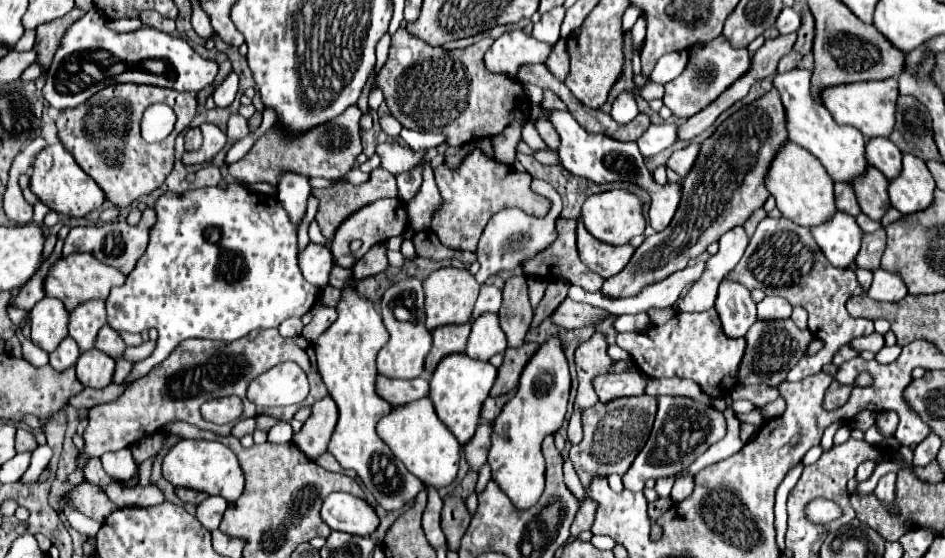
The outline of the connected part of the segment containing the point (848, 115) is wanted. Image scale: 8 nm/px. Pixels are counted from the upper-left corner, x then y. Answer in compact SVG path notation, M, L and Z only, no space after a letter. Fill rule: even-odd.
M896 78L880 80L880 82L858 82L858 84L846 84L846 86L832 86L822 92L824 106L832 112L834 120L838 124L850 124L858 128L864 138L876 138L876 136L890 136L890 130L894 130L894 108L898 98L898 82Z

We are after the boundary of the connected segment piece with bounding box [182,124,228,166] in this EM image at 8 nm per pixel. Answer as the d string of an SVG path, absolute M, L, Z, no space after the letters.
M202 124L200 126L202 134L204 134L204 142L200 146L200 150L196 152L184 152L182 156L182 162L186 166L200 166L200 164L206 164L208 160L212 160L224 146L226 146L226 140L228 136L214 124Z

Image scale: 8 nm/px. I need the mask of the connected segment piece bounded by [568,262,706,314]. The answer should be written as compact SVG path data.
M696 262L694 266L688 266L684 270L674 272L666 280L644 288L634 298L612 300L612 298L602 296L602 292L586 292L580 286L570 286L568 298L574 300L574 302L584 302L584 304L590 304L590 306L604 308L612 314L638 314L638 312L652 310L652 308L672 308L676 304L676 300L680 298L682 290L688 284L698 282L698 278L704 274L704 270L706 270L706 264Z

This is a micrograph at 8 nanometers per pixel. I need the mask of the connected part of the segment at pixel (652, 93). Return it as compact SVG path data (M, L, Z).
M648 84L648 86L642 88L640 94L642 94L644 100L654 100L654 98L662 100L664 98L664 86L662 84Z

